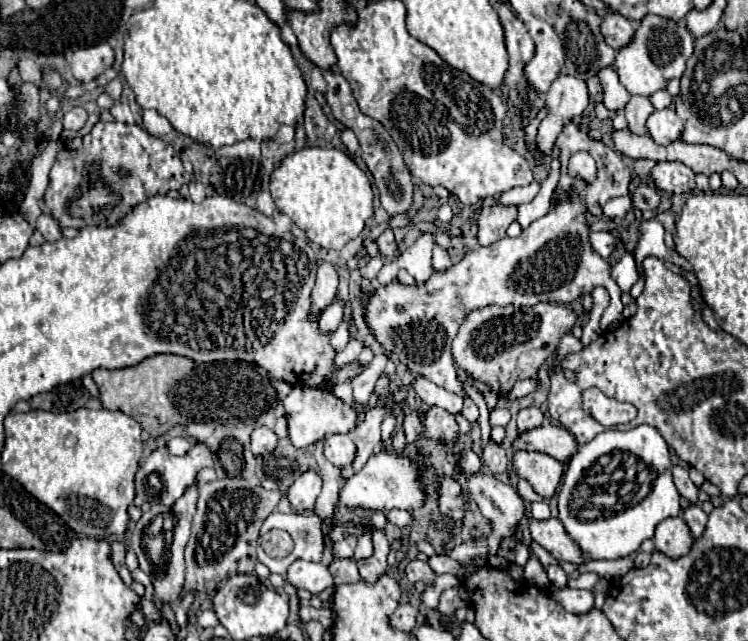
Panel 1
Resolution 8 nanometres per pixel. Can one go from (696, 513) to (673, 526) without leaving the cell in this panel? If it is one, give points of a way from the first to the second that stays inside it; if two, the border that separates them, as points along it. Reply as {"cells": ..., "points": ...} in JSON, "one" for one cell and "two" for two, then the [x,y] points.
{"cells":"two","points":[[682,514],[683,518],[685,519],[685,522],[688,524],[689,530],[692,532],[692,535],[695,538]]}

